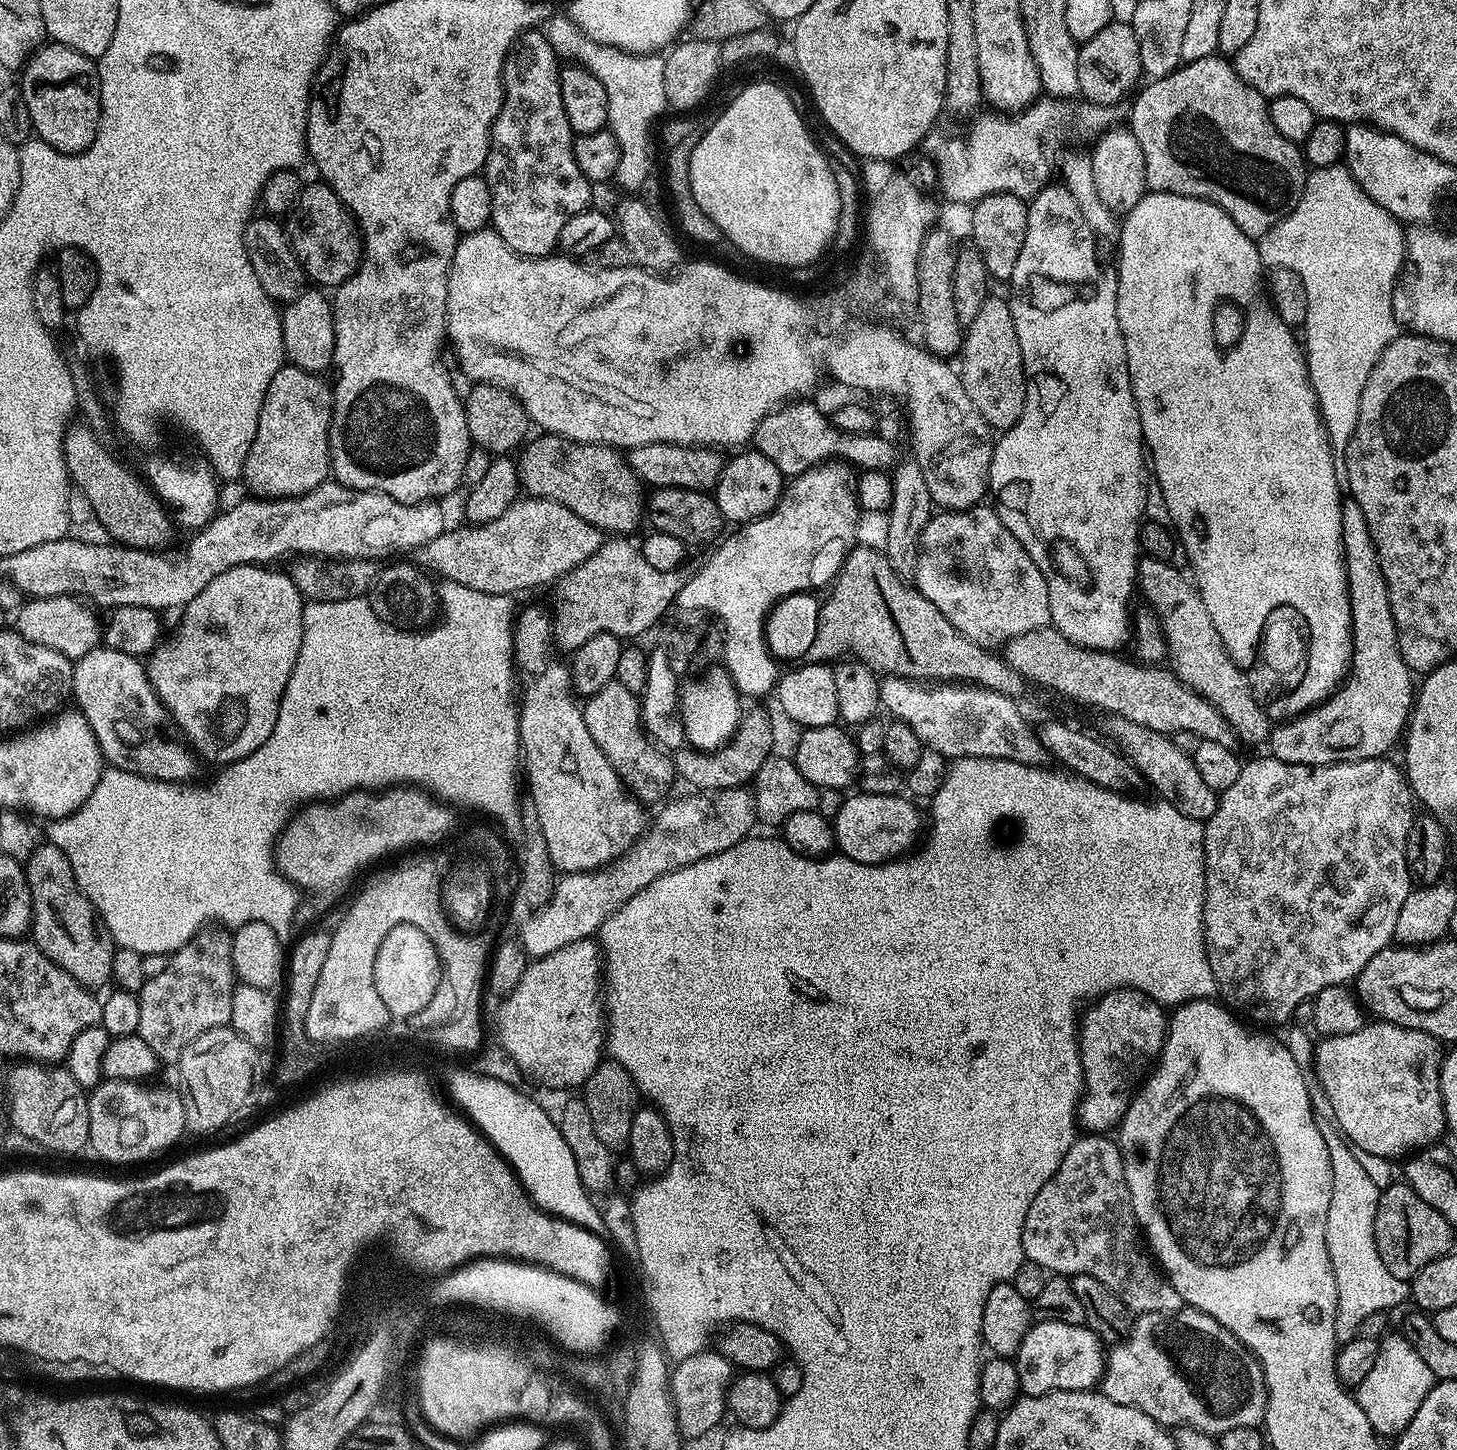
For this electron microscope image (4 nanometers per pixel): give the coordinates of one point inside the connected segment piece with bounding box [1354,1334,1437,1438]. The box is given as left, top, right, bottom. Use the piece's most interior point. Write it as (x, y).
(1398, 1382)

